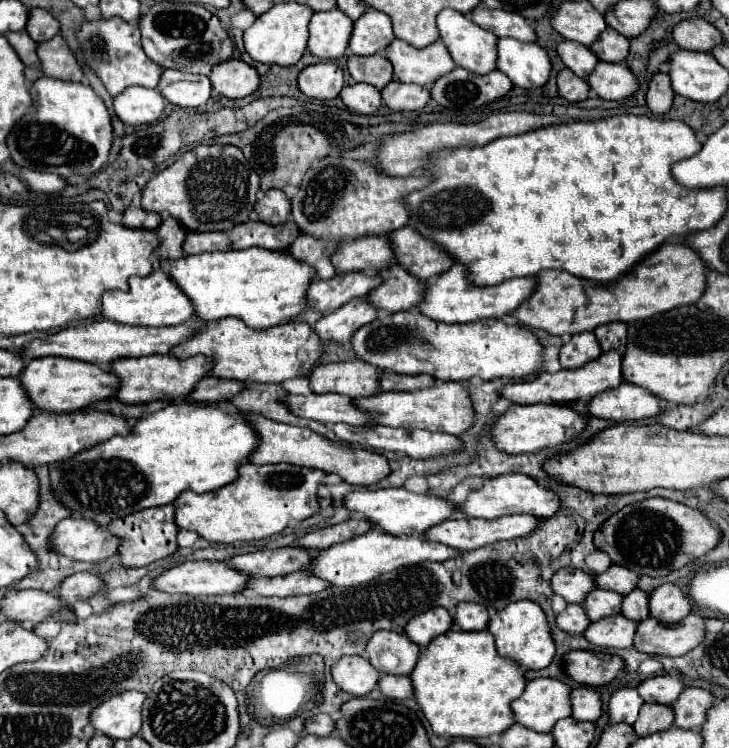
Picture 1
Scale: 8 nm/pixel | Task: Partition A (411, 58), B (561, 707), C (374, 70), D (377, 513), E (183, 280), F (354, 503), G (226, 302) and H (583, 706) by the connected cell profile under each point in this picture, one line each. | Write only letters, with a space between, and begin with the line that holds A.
A
B
C
D F
E G
H

